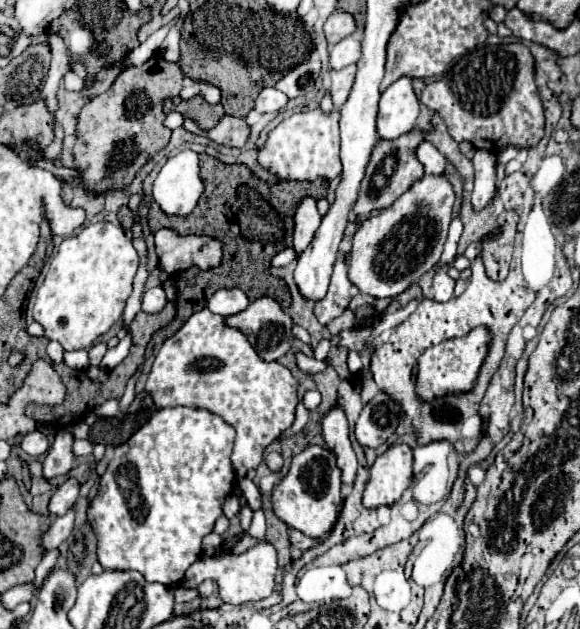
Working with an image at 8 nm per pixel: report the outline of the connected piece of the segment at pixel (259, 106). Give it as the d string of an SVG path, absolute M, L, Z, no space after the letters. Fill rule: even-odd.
M266 87L262 89L262 93L258 95L256 99L256 111L258 113L270 113L270 111L280 111L282 107L286 107L288 103L288 97L284 93L280 93L278 89L274 87Z

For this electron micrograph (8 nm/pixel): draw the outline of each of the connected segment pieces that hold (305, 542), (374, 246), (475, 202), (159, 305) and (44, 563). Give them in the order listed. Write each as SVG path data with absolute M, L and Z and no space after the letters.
M292 527L288 529L288 541L290 541L290 547L294 547L298 551L306 551L306 549L310 549L310 547L316 545L314 539L308 539L304 533L300 533L300 531L292 529Z
M446 173L424 175L424 179L418 179L390 207L372 211L354 233L354 243L348 259L348 279L360 289L360 293L378 299L394 299L406 291L410 283L416 283L426 271L432 269L440 261L448 237L454 199L456 193Z
M476 151L474 159L474 191L470 203L474 211L484 209L496 193L496 155L490 151Z
M160 285L154 289L148 289L142 297L142 311L144 313L158 313L164 309L164 305L166 305L166 293Z
M54 549L54 551L48 551L44 557L42 557L42 561L40 561L40 565L36 567L36 579L34 579L34 583L36 583L36 587L40 587L42 585L42 579L56 567L56 563L58 563L58 557L60 557L60 549Z

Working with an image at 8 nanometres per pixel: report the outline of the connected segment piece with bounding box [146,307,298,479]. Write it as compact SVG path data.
M206 307L194 313L176 335L164 341L160 353L154 359L152 371L148 375L146 393L152 395L154 405L158 409L178 407L178 405L192 407L192 409L204 409L204 411L210 411L222 417L228 425L232 425L236 429L232 467L238 479L246 477L246 471L256 469L260 465L264 449L274 439L278 439L278 435L284 429L288 429L294 423L294 411L298 405L294 375L280 363L262 361L242 331L224 327L224 317L214 315Z

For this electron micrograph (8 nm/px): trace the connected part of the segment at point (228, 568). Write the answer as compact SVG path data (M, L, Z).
M260 541L258 545L254 545L250 551L242 553L242 555L222 555L222 557L204 557L198 559L196 563L192 563L192 567L188 567L182 587L184 589L194 589L204 579L212 579L218 583L220 587L220 599L224 603L230 605L242 605L248 601L260 601L264 597L268 597L274 591L274 577L278 571L278 563L276 563L276 549L268 543L268 541Z

